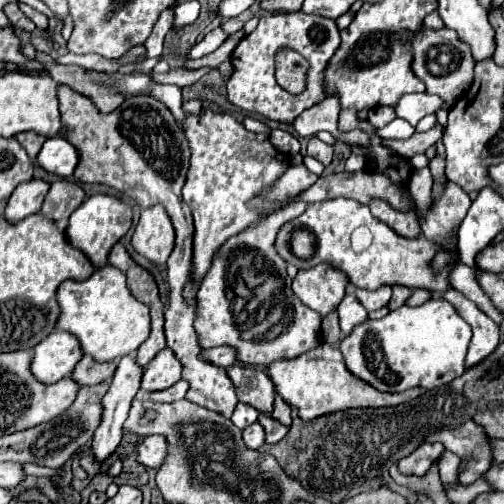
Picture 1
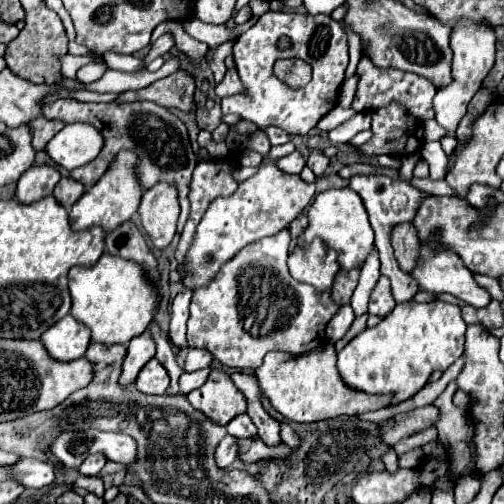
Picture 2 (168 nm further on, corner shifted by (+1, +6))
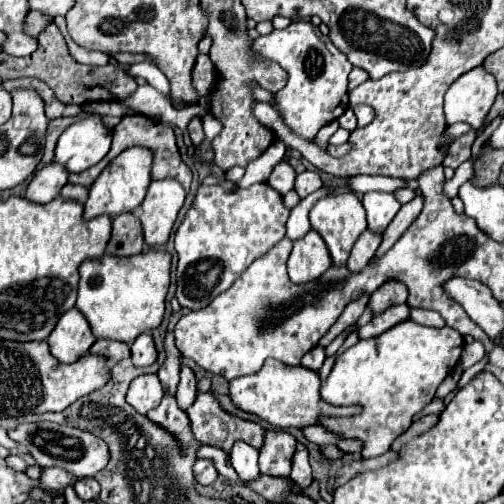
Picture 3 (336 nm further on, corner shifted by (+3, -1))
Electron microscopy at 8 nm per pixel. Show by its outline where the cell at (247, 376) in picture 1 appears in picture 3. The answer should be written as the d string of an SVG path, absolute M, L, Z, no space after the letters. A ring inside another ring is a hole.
M276 430L264 432L264 442L260 448L260 472L270 476L288 476L294 450L294 436L282 436L282 432Z

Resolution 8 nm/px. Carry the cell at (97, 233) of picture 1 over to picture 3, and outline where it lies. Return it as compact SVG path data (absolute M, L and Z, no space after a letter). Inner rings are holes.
M130 148L124 150L120 156L116 156L96 178L96 182L90 186L88 200L84 202L84 220L92 220L100 214L108 216L120 216L126 212L134 212L146 194L150 180L150 164L152 164L152 154L146 148Z

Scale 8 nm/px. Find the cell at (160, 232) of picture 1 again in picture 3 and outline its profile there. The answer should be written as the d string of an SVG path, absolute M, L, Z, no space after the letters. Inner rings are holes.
M154 180L148 186L148 194L138 214L148 246L164 246L168 242L184 196L186 194L176 180Z

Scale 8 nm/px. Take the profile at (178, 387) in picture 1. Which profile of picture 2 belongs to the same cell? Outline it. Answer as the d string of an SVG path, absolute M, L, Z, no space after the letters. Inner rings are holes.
M210 367L200 369L200 371L194 371L194 373L182 373L182 377L180 377L180 391L184 395L188 395L190 391L202 387L206 383L208 375L210 375Z

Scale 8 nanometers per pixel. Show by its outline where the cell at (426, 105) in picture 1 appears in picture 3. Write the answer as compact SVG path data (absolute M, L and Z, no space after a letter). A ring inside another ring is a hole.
M484 66L464 72L452 82L444 98L446 124L468 122L474 130L482 128L484 118L496 98L496 80Z

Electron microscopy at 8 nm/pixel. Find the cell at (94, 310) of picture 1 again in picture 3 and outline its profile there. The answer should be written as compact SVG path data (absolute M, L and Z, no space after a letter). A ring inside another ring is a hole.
M146 248L140 256L132 256L132 258L116 258L116 256L104 254L102 258L86 260L80 266L76 308L84 314L84 318L88 320L92 328L92 334L98 340L108 338L108 340L130 344L140 334L160 326L162 316L164 316L164 300L166 300L168 286L170 286L170 254L160 252L160 250L150 250L150 248Z

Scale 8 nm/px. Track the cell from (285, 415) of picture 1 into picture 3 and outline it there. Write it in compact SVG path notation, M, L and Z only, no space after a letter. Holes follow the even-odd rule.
M298 442L298 448L296 448L296 452L294 452L292 458L294 458L294 462L292 462L290 478L300 488L306 488L312 482L312 470L310 470L310 464L308 464L308 450L306 450L306 446Z

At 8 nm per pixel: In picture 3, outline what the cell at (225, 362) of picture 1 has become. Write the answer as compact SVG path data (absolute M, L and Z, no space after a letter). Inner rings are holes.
M186 364L180 370L180 382L178 382L178 388L176 388L176 400L178 400L180 408L184 408L184 410L196 400L196 374Z

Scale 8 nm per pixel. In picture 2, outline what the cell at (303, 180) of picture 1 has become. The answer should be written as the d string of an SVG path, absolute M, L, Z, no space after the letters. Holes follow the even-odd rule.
M272 163L260 165L260 169L242 185L238 185L230 197L216 197L206 209L202 221L196 227L192 245L184 257L184 287L192 291L206 287L222 269L222 265L230 261L242 247L276 235L288 227L288 223L310 205L314 193L314 185L304 183L298 175L286 175Z

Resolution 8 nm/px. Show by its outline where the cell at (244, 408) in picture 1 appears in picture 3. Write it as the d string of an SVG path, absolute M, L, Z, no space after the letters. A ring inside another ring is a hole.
M236 440L232 450L230 450L230 460L234 470L242 480L252 480L260 474L258 470L258 450L250 446L244 440Z

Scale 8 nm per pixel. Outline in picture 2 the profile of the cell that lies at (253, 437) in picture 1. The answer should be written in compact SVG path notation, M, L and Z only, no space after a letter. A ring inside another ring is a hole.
M226 435L214 451L214 461L216 465L220 465L220 469L226 469L234 459L236 459L236 439Z

